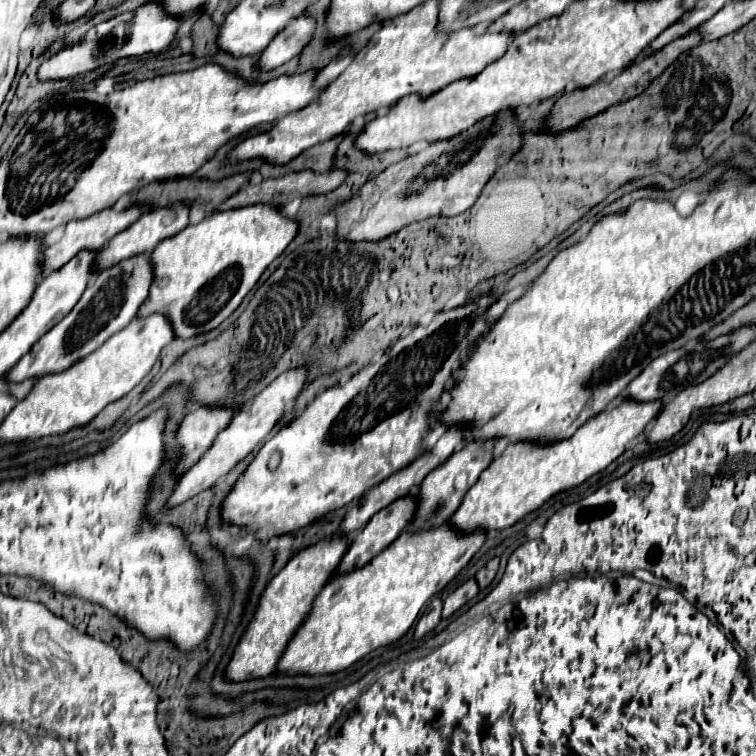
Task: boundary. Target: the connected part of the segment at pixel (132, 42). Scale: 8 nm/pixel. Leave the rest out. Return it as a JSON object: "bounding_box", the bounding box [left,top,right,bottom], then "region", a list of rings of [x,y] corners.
{"bounding_box":[39,1,183,79],"region":[[[149,1],[149,3],[141,5],[139,9],[135,9],[131,13],[115,15],[113,19],[93,27],[93,31],[87,33],[87,37],[91,37],[91,39],[83,39],[83,41],[79,41],[79,45],[75,45],[71,49],[65,49],[59,55],[45,61],[39,69],[39,77],[41,79],[47,79],[47,77],[65,79],[65,77],[75,77],[79,73],[97,69],[103,63],[111,63],[119,57],[159,53],[175,39],[177,29],[179,29],[181,23],[183,23],[183,17],[167,13],[165,5],[161,1]]]}

